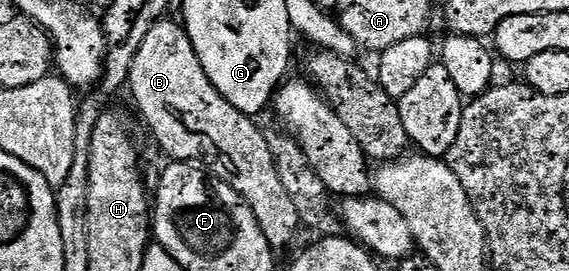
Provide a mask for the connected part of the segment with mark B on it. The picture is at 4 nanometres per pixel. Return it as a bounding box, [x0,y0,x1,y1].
[127,19,302,251]

